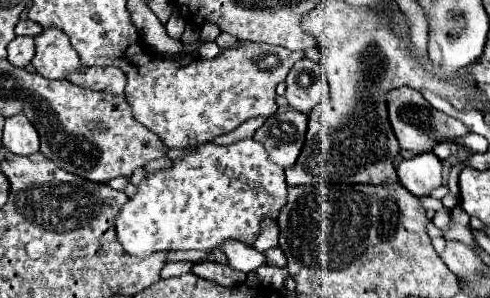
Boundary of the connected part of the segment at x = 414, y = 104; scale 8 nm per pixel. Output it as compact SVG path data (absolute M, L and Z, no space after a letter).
M400 87L400 89L388 91L388 119L390 119L390 125L392 125L394 133L396 133L400 149L408 149L408 151L414 151L414 153L430 151L436 145L436 141L442 139L442 137L452 141L452 139L458 139L458 137L470 133L470 129L462 121L434 109L412 87Z

